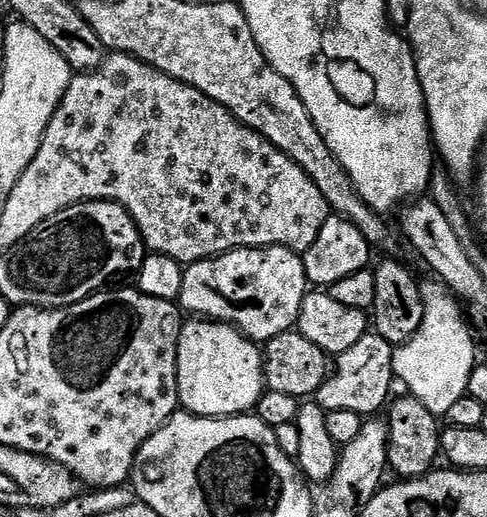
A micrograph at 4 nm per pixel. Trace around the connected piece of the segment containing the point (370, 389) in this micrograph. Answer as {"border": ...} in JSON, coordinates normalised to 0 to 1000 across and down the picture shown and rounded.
{"border":[[[760,646],[737,654],[721,677],[690,691],[688,710],[657,750],[647,768],[649,779],[667,791],[669,799],[684,797],[735,797],[741,809],[758,809],[793,787],[801,772],[799,756],[811,745],[807,723],[807,677],[809,667],[772,646]]]}

